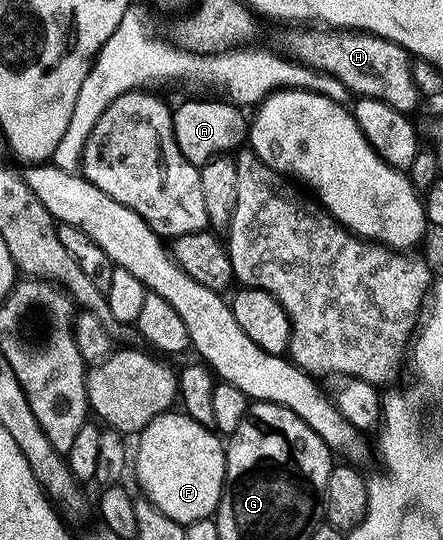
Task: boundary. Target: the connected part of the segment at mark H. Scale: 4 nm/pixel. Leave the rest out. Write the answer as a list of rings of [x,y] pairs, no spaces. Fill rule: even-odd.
[[[297,27],[294,33],[285,37],[284,52],[290,58],[320,73],[331,75],[347,87],[350,94],[357,97],[370,97],[395,107],[395,111],[406,115],[419,102],[415,79],[411,79],[413,61],[411,54],[402,45],[391,43],[373,33],[362,33],[352,29],[332,27]]]

